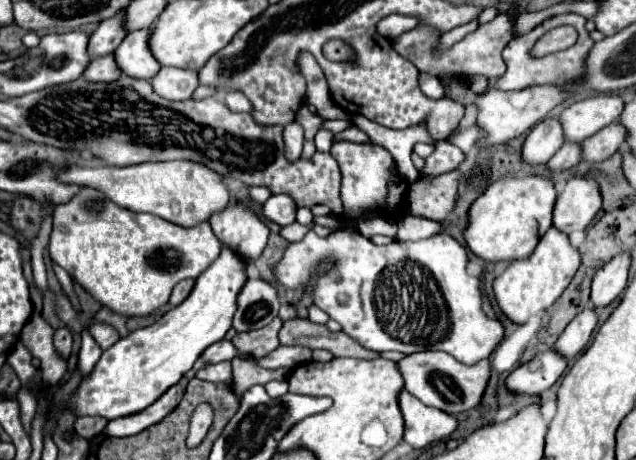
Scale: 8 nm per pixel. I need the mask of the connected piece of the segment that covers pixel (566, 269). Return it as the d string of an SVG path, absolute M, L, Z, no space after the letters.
M550 228L538 242L536 250L522 260L514 260L496 280L494 280L494 294L498 300L500 310L516 324L528 322L530 316L538 314L552 306L564 288L574 278L580 266L580 252L570 244L568 234L560 232L558 228Z

